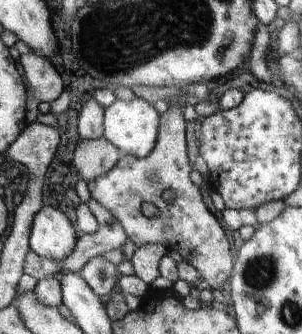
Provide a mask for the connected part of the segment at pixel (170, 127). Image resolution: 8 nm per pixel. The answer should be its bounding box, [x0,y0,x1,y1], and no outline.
[87,103,233,293]

